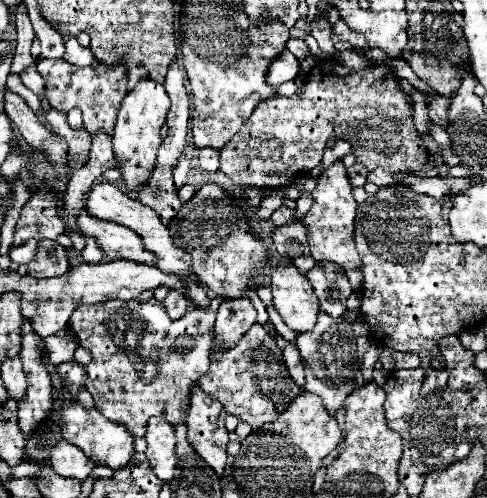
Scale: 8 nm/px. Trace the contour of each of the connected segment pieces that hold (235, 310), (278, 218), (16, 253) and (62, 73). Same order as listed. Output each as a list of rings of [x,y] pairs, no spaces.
[[[249,298],[225,300],[217,310],[215,336],[221,348],[235,346],[237,340],[255,324],[257,310]]]
[[[281,206],[281,208],[277,208],[277,210],[273,212],[271,220],[275,222],[275,226],[283,226],[283,224],[295,220],[295,210],[293,210],[293,208],[287,208],[287,206]]]
[[[29,240],[27,244],[23,244],[23,246],[17,246],[17,248],[11,248],[9,250],[9,258],[11,258],[11,262],[15,262],[15,264],[29,264],[33,258],[35,258],[35,254],[37,254],[37,240]]]
[[[39,60],[37,72],[45,80],[45,94],[51,108],[59,112],[69,112],[71,108],[79,108],[83,112],[83,128],[89,134],[105,132],[113,136],[115,128],[115,112],[119,108],[119,100],[127,94],[127,72],[129,66],[125,64],[99,64],[95,68],[75,68],[67,60]]]

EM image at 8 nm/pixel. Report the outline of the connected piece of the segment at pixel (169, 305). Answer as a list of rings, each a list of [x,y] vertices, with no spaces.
[[[169,290],[167,298],[163,300],[163,306],[167,308],[167,314],[171,316],[171,320],[185,316],[185,312],[189,310],[189,304],[187,304],[183,292],[179,292],[179,290]]]

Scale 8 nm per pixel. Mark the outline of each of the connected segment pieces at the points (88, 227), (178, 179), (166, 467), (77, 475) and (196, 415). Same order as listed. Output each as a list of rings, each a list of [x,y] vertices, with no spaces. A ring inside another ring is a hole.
[[[83,210],[79,216],[79,228],[81,234],[97,238],[99,248],[113,260],[123,258],[123,260],[133,260],[133,262],[143,262],[143,264],[155,264],[157,256],[147,252],[143,246],[143,238],[139,238],[135,232],[131,232],[125,226],[119,224],[103,224],[101,220],[91,220],[87,212]]]
[[[182,153],[177,165],[173,170],[173,179],[177,188],[181,188],[187,183],[187,174],[190,168],[190,159]]]
[[[151,418],[147,422],[147,460],[153,470],[153,474],[161,480],[171,480],[175,468],[177,468],[177,458],[175,458],[175,432],[173,426],[167,424],[165,420]]]
[[[63,440],[51,450],[51,466],[61,476],[85,482],[97,464],[91,458],[87,458],[81,448]]]
[[[195,388],[191,410],[187,410],[185,420],[189,428],[187,436],[195,452],[217,472],[217,476],[223,476],[229,442],[229,432],[223,424],[223,418],[223,406],[209,398],[201,388]]]

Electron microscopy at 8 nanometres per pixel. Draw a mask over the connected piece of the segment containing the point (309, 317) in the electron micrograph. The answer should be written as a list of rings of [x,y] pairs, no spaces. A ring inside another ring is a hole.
[[[279,266],[271,274],[273,306],[281,314],[283,322],[297,334],[309,332],[319,310],[319,300],[309,280],[295,266]]]

